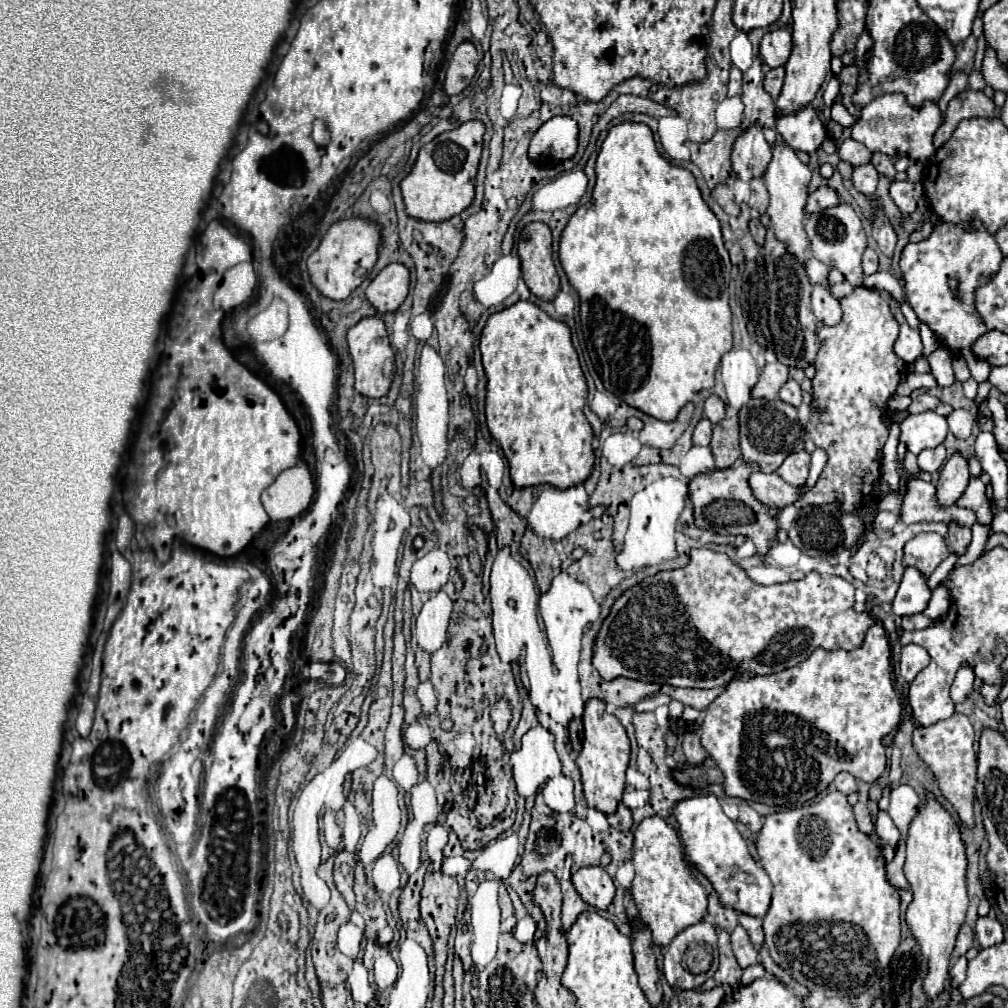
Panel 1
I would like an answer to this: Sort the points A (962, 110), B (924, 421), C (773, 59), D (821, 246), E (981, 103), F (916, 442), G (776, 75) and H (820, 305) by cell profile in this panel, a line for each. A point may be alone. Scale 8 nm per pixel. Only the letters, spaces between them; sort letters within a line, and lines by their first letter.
A E
B F
C
D
G
H

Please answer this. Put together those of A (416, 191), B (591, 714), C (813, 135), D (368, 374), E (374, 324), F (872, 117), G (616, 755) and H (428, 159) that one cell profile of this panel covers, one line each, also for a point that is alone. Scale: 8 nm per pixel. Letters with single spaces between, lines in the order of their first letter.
A H
B G
C
D E
F

